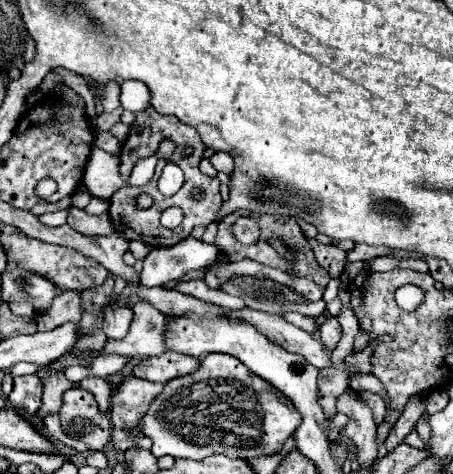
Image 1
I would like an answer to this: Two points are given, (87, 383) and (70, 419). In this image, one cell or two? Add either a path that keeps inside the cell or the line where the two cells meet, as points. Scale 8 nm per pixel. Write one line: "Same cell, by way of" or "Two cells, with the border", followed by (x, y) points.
Two cells, with the border (78, 387), (91, 392), (97, 401), (99, 410), (102, 413), (107, 413)

